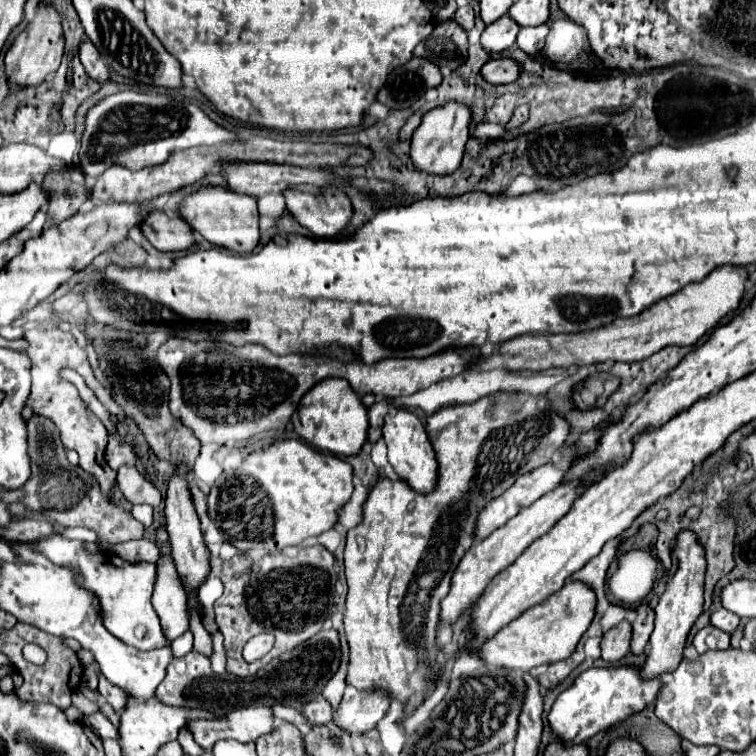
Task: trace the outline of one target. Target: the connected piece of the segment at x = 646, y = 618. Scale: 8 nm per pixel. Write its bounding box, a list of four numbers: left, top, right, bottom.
[631,604,655,656]

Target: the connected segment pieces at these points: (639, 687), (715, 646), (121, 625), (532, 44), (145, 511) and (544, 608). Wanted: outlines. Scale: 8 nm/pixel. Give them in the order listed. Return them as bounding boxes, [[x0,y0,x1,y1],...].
[[547,666,661,746],[693,626,729,654],[39,536,169,650],[517,24,549,56],[131,504,153,528],[477,582,595,672]]

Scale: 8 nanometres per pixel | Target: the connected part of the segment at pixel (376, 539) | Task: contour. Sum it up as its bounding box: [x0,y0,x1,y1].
[343,394,571,706]

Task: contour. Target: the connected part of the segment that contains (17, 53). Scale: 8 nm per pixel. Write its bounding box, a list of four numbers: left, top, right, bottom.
[5,4,63,86]

